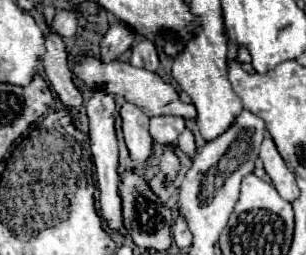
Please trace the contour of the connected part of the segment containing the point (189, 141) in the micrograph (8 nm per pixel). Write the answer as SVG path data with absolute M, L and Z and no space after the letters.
M185 127L185 131L179 135L179 147L183 153L187 153L189 157L195 155L195 141L193 141L193 133L189 127Z

